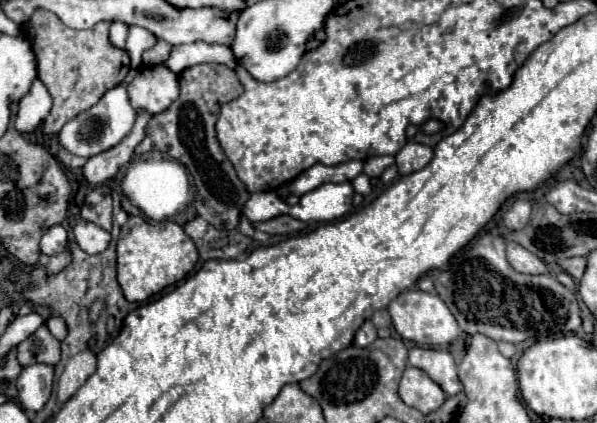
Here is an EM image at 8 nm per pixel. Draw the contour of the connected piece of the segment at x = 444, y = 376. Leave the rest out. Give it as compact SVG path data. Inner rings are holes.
M413 347L413 349L409 349L409 363L413 367L423 369L437 385L441 385L441 389L447 395L455 395L463 389L463 385L457 377L455 359L451 357L449 351Z

